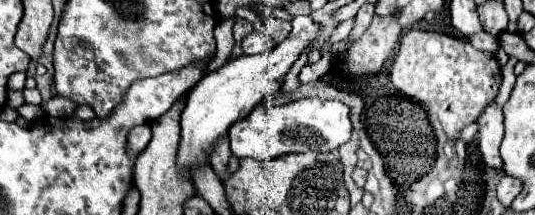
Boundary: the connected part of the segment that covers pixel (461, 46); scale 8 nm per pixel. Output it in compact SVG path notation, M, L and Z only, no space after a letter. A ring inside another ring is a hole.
M412 28L401 38L397 56L389 68L389 78L397 92L413 98L429 116L437 118L449 138L457 138L457 134L475 122L481 110L495 100L501 86L501 68L493 54L483 54L469 42ZM475 92L489 92L489 96L471 96Z

